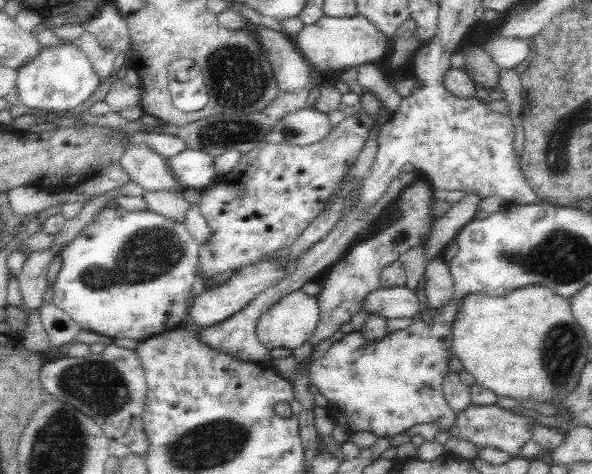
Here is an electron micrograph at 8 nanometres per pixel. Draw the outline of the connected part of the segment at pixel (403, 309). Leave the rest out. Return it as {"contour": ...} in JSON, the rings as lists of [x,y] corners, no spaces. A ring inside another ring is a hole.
{"contour":[[[379,287],[362,304],[363,311],[375,312],[388,319],[411,318],[419,312],[419,299],[408,287]]]}

